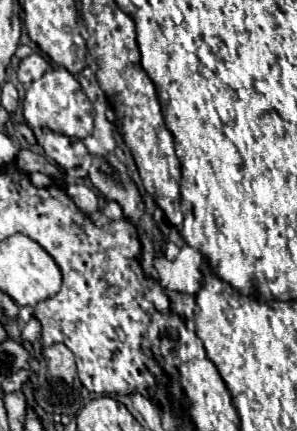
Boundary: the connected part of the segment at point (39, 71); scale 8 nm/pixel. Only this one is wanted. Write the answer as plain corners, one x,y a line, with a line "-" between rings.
31,54
27,58
21,60
19,64
19,70
17,70
17,76
19,76
19,82
23,86
29,86
31,82
35,82
37,78
41,78
45,74
45,70
49,68
49,64
45,62
43,56
39,54

